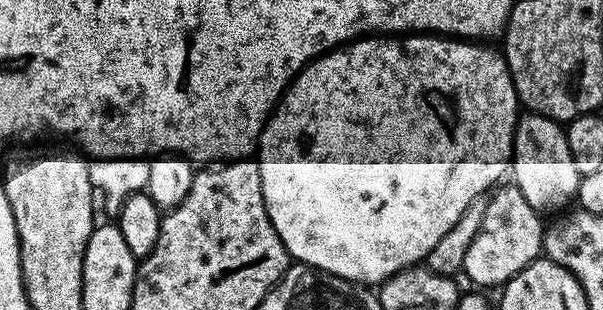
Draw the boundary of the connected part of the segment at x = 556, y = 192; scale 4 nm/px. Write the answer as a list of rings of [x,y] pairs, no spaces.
[[[533,112],[520,116],[515,125],[515,152],[510,172],[525,203],[540,215],[558,214],[576,200],[581,174],[577,171],[577,163],[573,163],[564,126],[549,117]]]

